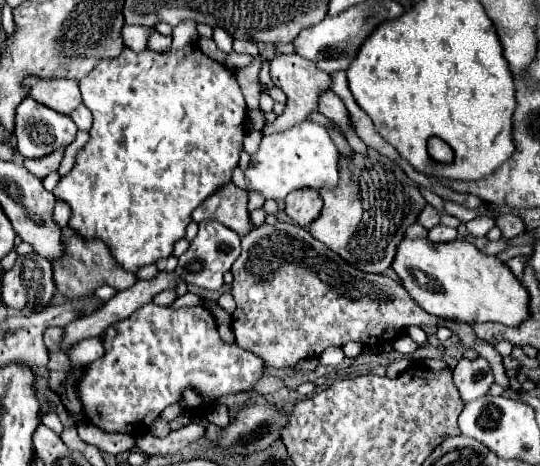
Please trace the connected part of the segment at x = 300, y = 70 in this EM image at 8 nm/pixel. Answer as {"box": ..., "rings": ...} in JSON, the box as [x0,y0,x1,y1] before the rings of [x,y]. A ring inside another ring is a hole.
{"box":[263,54,333,134],"rings":[[[283,54],[283,56],[273,58],[271,60],[271,76],[273,76],[273,82],[277,80],[277,86],[287,94],[287,106],[285,106],[285,112],[281,116],[277,116],[277,120],[273,124],[267,124],[263,128],[263,134],[281,132],[285,128],[291,128],[297,122],[303,122],[309,114],[317,112],[321,94],[331,90],[331,84],[333,84],[331,76],[327,72],[321,72],[317,68],[317,64],[313,64],[311,60],[305,60],[297,54]]]}

